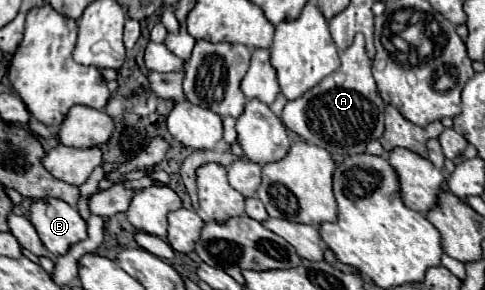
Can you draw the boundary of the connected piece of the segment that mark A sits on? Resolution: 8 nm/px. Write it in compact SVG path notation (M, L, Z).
M357 33L351 47L341 55L341 67L303 97L289 101L281 119L287 129L295 131L307 143L327 149L331 155L355 155L365 153L367 141L383 135L383 109L385 103L379 97L377 83L371 75L371 59L365 51L365 39Z

